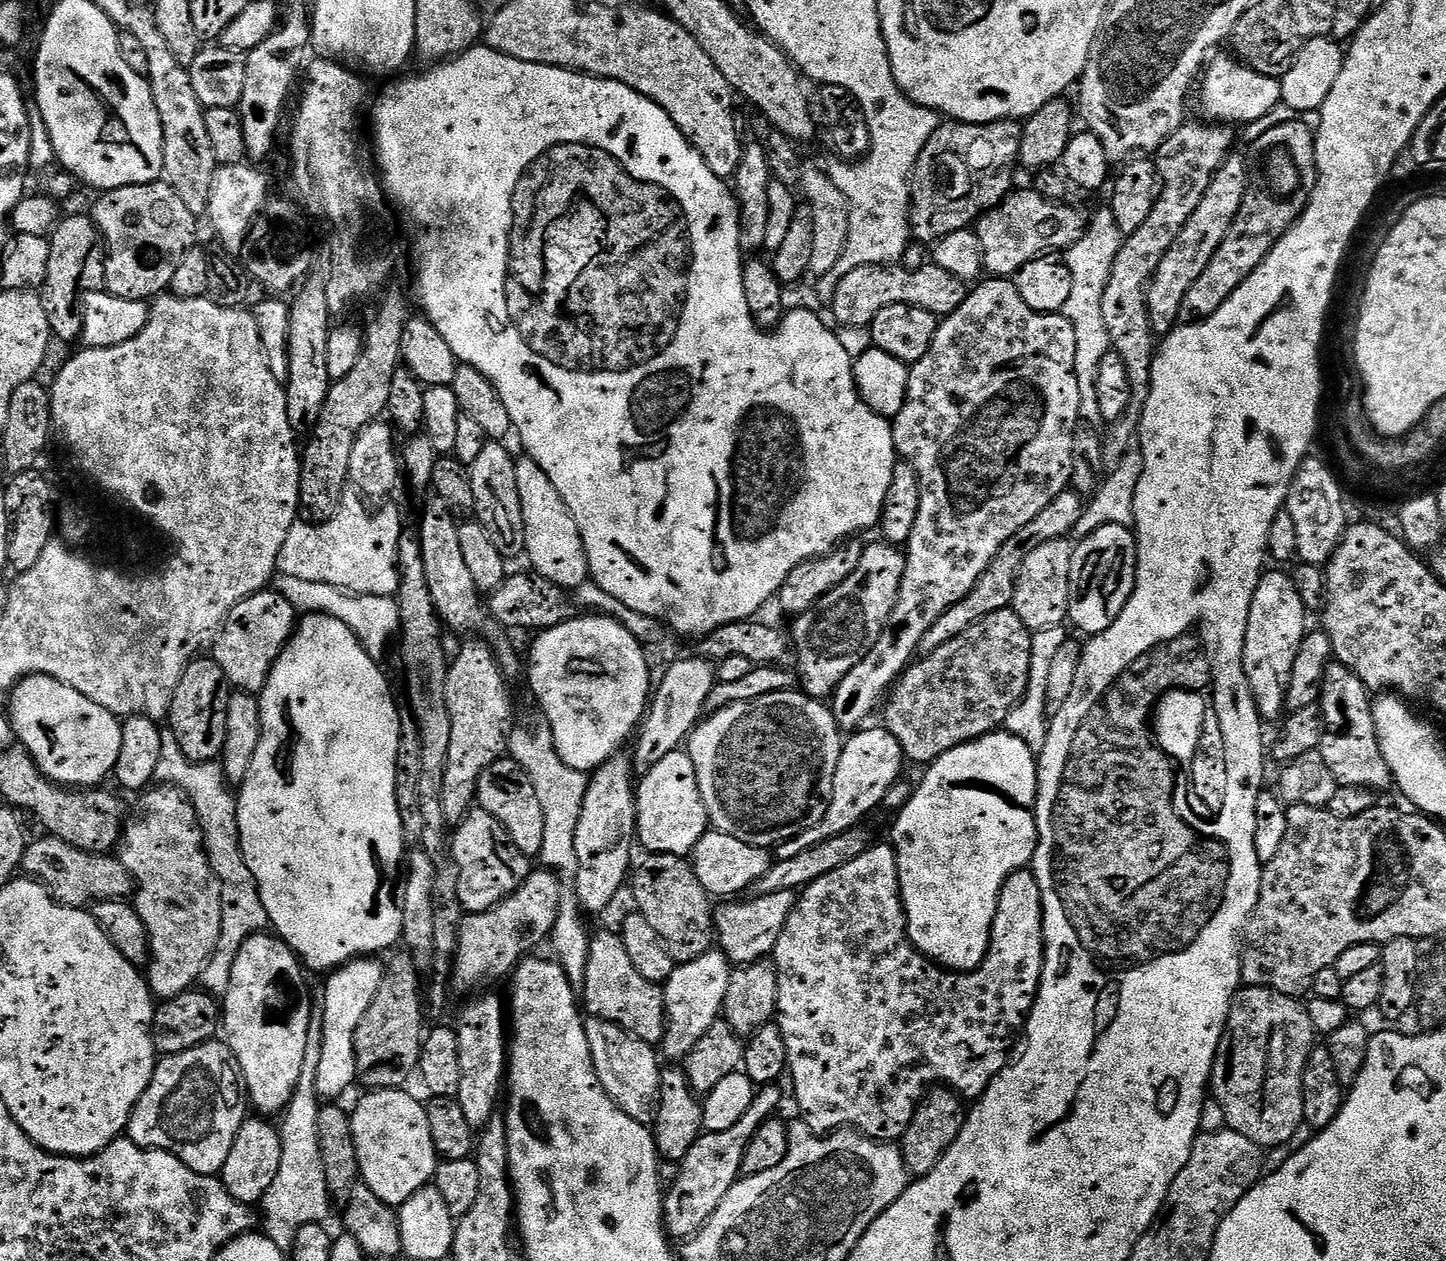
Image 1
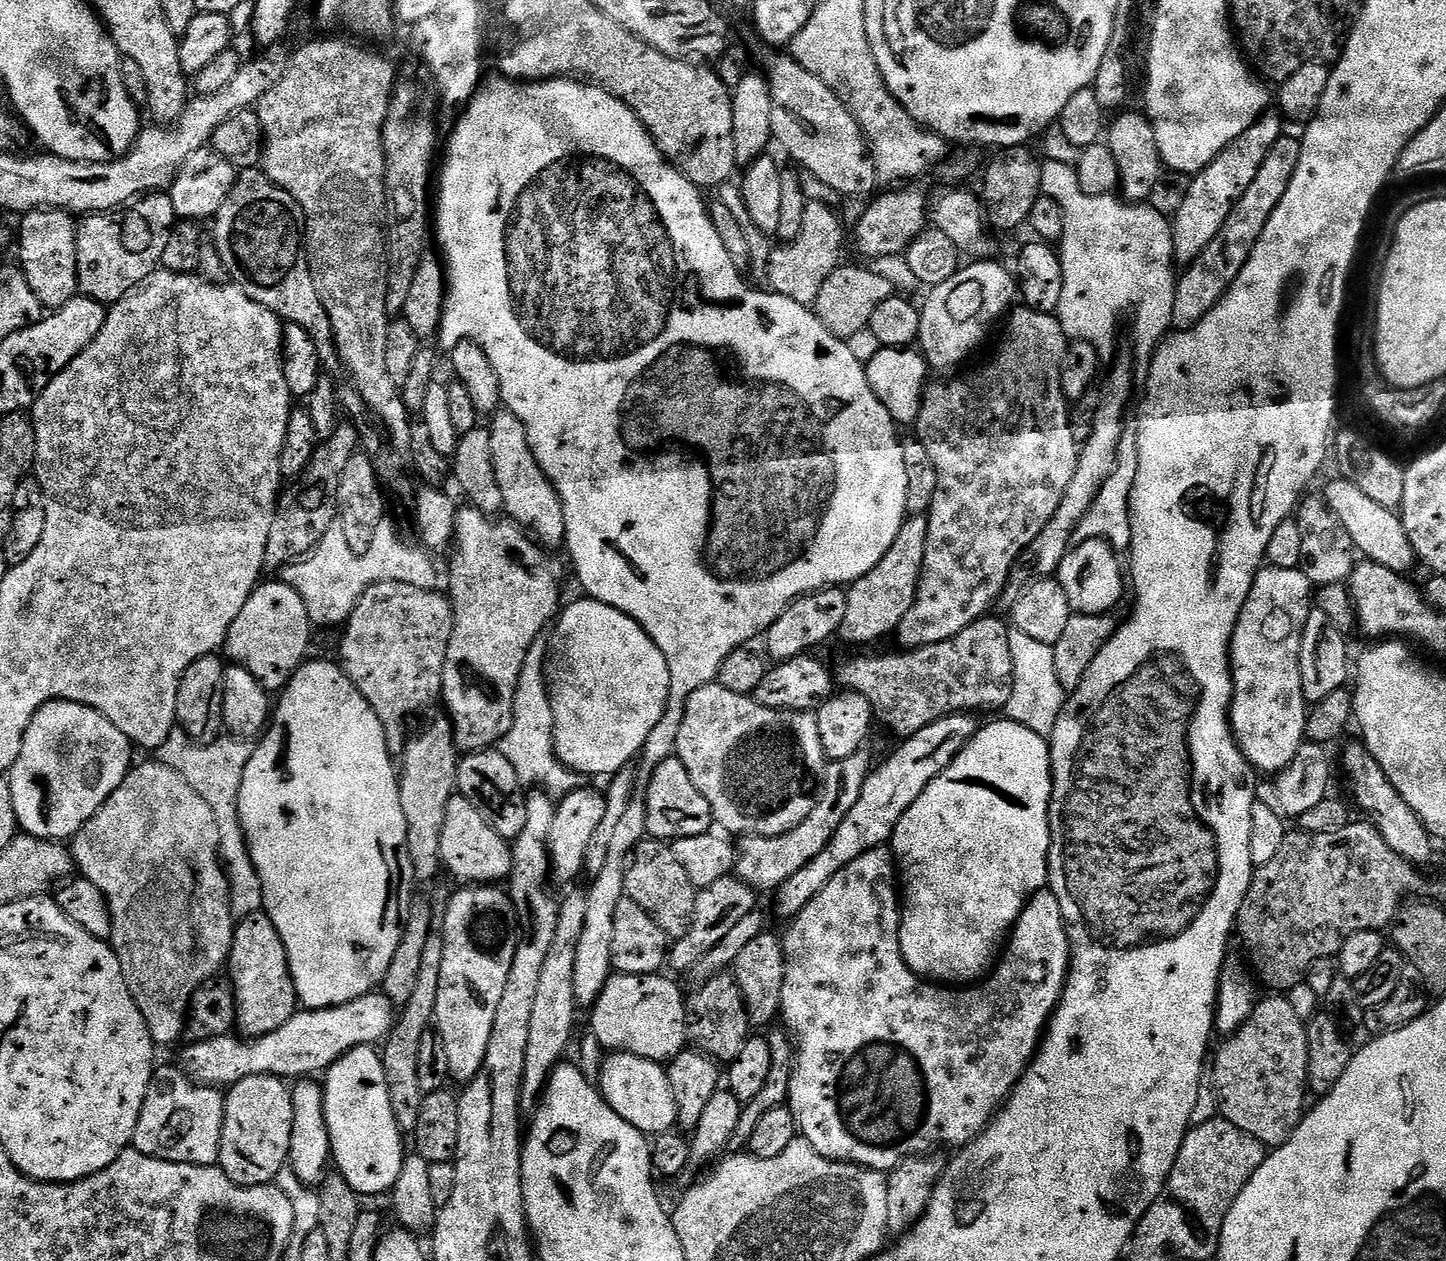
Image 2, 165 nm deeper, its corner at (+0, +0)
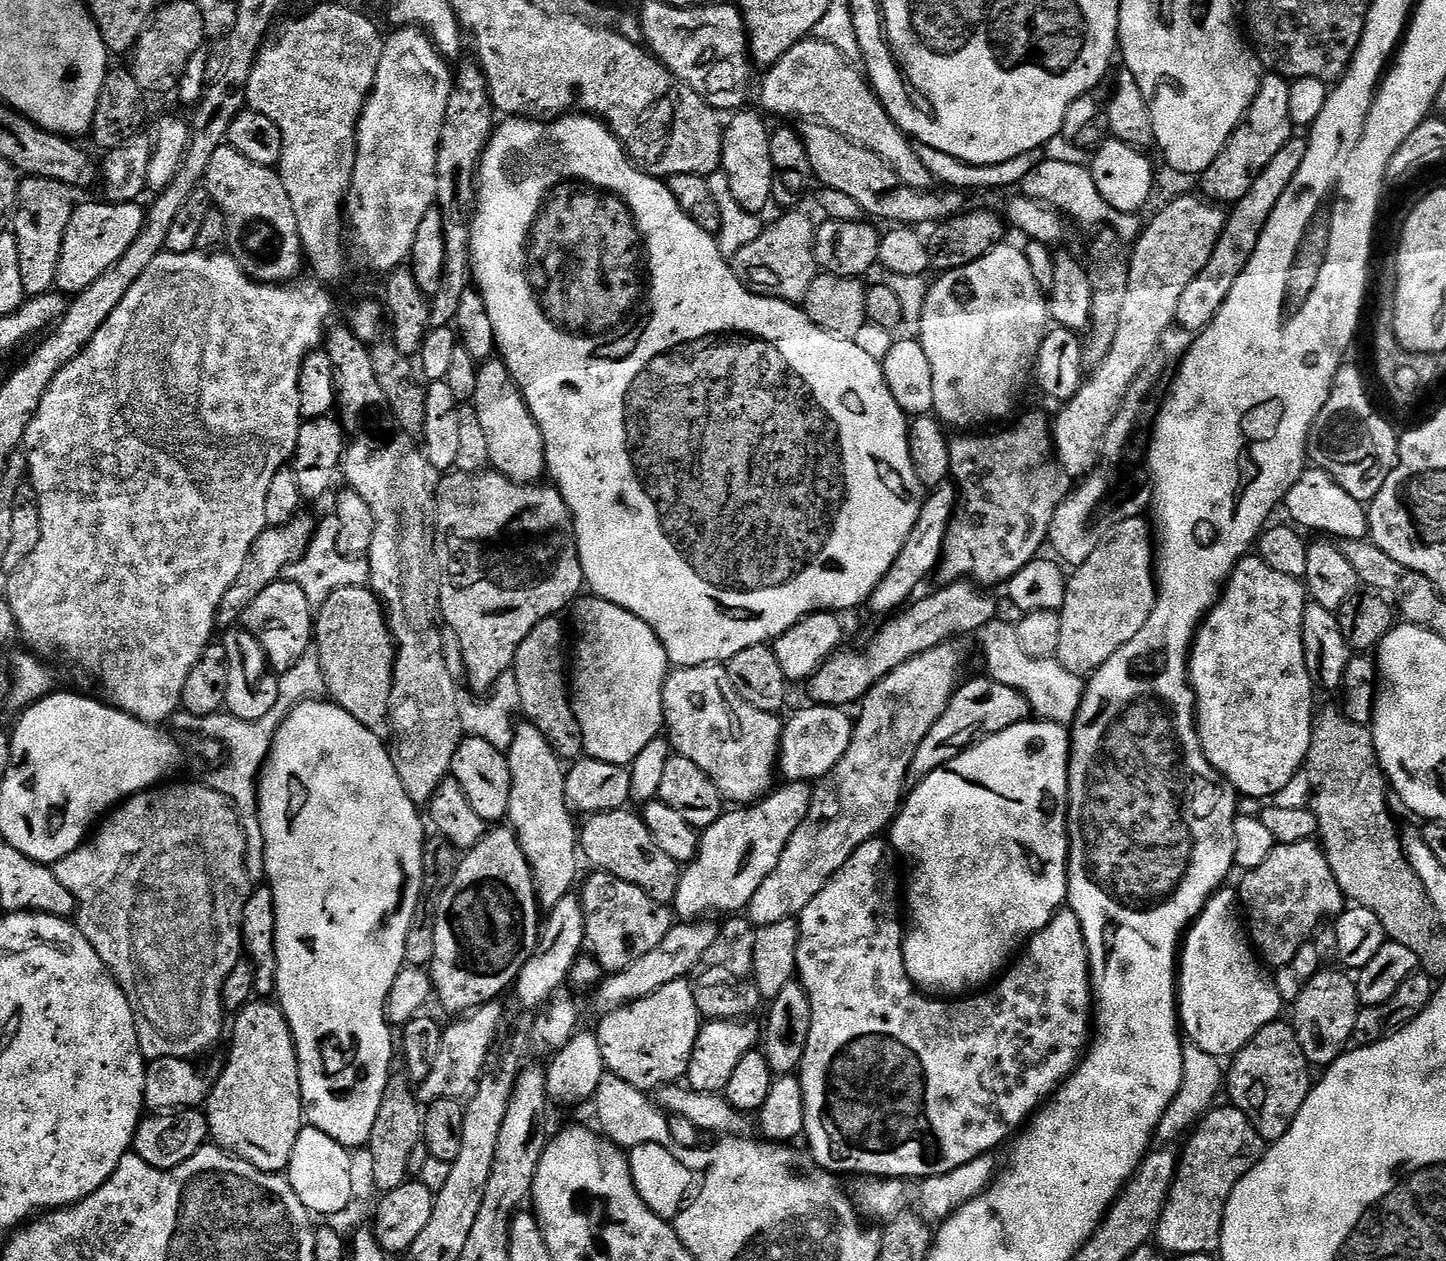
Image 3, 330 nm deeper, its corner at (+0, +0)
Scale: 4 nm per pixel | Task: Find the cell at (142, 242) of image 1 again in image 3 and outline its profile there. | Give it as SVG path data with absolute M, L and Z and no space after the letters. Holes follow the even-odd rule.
M81 203L75 215L72 216L56 275L56 288L65 293L82 293L91 284L98 282L119 263L120 259L130 250L130 246L134 246L135 240L144 229L146 212L143 207L139 208L141 206L139 203L103 203Z

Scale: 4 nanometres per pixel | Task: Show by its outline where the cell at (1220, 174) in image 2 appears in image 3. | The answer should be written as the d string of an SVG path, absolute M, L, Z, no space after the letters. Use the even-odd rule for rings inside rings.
M1275 74L1261 75L1258 94L1249 106L1248 113L1242 118L1234 134L1226 142L1226 146L1210 162L1206 171L1198 177L1199 191L1207 199L1221 205L1231 206L1242 198L1246 198L1246 190L1254 186L1254 178L1270 166L1270 158L1286 146L1286 142L1294 135L1294 125L1290 118L1290 83L1285 77Z

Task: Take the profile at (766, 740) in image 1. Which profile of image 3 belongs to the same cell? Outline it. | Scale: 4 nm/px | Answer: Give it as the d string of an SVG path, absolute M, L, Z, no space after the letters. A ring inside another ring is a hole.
M724 664L676 668L664 682L668 743L675 755L690 758L732 806L755 804L769 795L772 775L775 777L778 772L780 739L784 733L780 719L779 715L754 710L734 690Z

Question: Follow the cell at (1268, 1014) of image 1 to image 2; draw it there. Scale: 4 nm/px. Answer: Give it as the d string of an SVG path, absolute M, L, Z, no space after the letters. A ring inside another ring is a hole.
M1272 994L1269 1000L1261 999L1244 1024L1225 1040L1217 1052L1215 1049L1210 1064L1219 1115L1269 1149L1280 1147L1291 1138L1305 1114L1302 1100L1309 1091L1305 1021L1294 1014L1287 995Z

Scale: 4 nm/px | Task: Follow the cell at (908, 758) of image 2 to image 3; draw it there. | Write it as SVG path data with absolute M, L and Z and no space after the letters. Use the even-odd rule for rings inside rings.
M987 675L981 676L978 680L965 679L957 687L942 718L938 718L930 734L922 738L908 771L913 781L926 779L934 770L938 770L943 764L949 764L968 748L973 748L975 744L985 740L987 736L993 736L1002 730L1010 730L1010 726L1022 724L1033 715L1032 705L1018 690L1011 689L1002 682L996 682Z

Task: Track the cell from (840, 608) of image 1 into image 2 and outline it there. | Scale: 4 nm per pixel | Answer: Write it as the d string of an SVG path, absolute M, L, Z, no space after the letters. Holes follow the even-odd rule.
M927 515L908 516L894 546L886 550L882 562L862 578L858 578L847 589L846 618L842 622L838 636L848 644L872 644L883 636L891 637L899 628L902 618L914 606L918 582L926 554Z

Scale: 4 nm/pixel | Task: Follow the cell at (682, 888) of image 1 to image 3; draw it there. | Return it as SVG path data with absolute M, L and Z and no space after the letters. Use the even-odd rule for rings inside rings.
M629 810L619 812L597 812L589 815L588 820L578 832L578 848L593 865L593 869L606 872L614 878L622 878L638 890L646 890L650 898L659 904L671 905L676 899L678 882L682 865L674 862L670 854L659 848L658 842L650 838L650 830L646 830L643 815L636 816Z

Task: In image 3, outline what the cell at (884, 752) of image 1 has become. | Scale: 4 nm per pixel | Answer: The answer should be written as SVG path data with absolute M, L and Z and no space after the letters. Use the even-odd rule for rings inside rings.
M788 782L770 795L747 807L725 811L709 828L700 832L700 849L691 864L680 873L674 912L681 921L696 922L713 908L724 914L740 914L754 898L754 893L782 858L782 850L806 818L812 801L813 785Z

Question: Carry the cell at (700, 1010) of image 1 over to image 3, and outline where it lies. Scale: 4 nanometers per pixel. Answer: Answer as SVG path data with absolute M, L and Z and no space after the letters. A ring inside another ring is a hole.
M949 642L934 650L926 650L926 654L918 654L918 658L910 658L910 662L898 666L898 670L878 681L864 696L864 709L860 712L860 720L858 716L855 721L852 741L846 754L838 762L838 766L834 766L831 774L813 787L810 810L802 826L798 826L786 850L782 850L782 858L778 866L774 866L774 874L770 874L770 878L766 878L762 886L758 886L754 898L750 898L746 916L756 928L799 917L800 912L806 910L810 902L814 902L818 890L822 890L822 886L830 882L832 875L842 870L842 866L846 866L858 846L889 831L906 796L904 783L909 783L908 771L914 754L922 738L930 734L934 722L942 718L953 693L961 683L960 667L964 664L964 652L958 645L959 643Z

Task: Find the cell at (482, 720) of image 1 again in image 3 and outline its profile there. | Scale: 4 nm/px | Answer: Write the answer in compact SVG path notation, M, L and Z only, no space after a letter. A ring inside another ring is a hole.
M453 470L439 477L434 488L436 498L436 542L442 546L442 583L440 585L440 614L443 623L454 634L460 643L460 653L464 659L466 681L473 688L473 693L488 694L492 689L509 675L510 669L516 663L518 648L522 642L526 642L526 634L551 616L559 617L564 607L571 605L581 595L580 587L585 587L586 581L580 555L576 549L576 528L572 524L572 511L566 506L562 494L554 486L544 482L535 484L519 484L510 478L506 478L498 471L486 470L481 474Z

